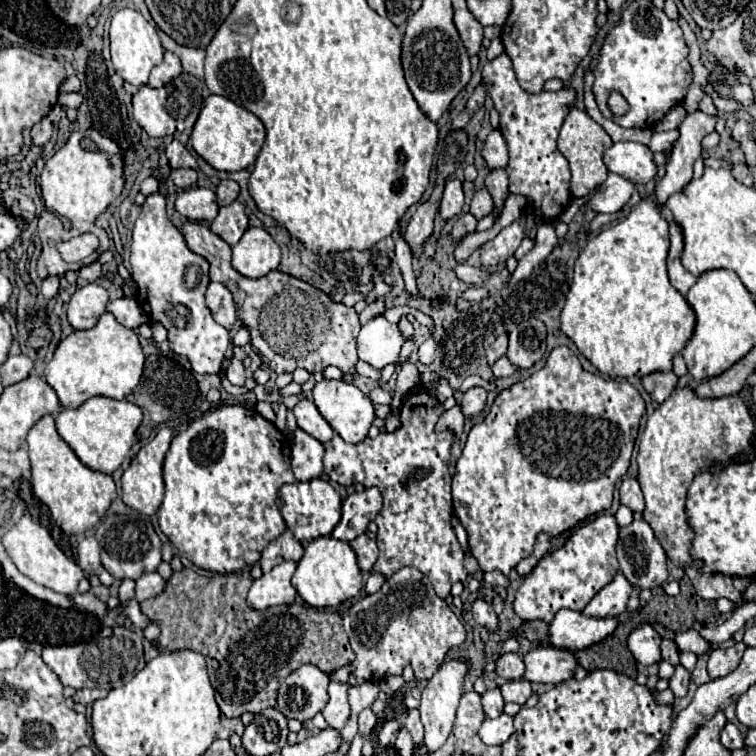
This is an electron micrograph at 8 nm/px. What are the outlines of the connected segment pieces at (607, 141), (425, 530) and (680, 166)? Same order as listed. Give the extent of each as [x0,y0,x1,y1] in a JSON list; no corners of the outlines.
[[558,108,612,198],[324,372,468,598],[654,110,716,208]]

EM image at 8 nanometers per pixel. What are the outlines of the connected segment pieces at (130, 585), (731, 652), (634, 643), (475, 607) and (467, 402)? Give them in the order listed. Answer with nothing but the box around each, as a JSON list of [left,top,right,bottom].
[[118,579,135,602],[708,642,746,678],[628,624,662,666],[472,600,498,630],[460,386,486,418]]

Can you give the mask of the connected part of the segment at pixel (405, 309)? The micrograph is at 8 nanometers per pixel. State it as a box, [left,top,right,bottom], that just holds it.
[382,306,419,324]

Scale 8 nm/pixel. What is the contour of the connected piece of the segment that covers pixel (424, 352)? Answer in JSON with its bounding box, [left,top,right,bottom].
[418,338,436,365]

